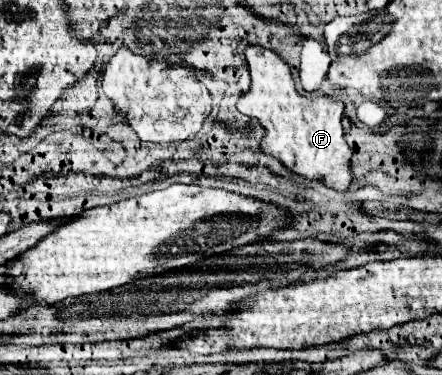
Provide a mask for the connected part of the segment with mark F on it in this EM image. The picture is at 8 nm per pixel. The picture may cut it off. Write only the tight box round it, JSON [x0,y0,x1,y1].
[238,45,352,191]

